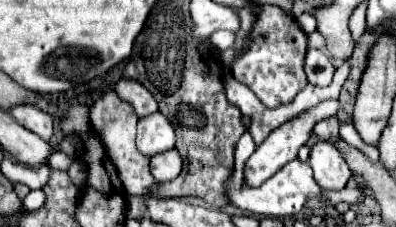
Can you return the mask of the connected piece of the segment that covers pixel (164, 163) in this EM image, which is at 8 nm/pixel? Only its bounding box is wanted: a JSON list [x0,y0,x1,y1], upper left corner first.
[150,149,182,183]

